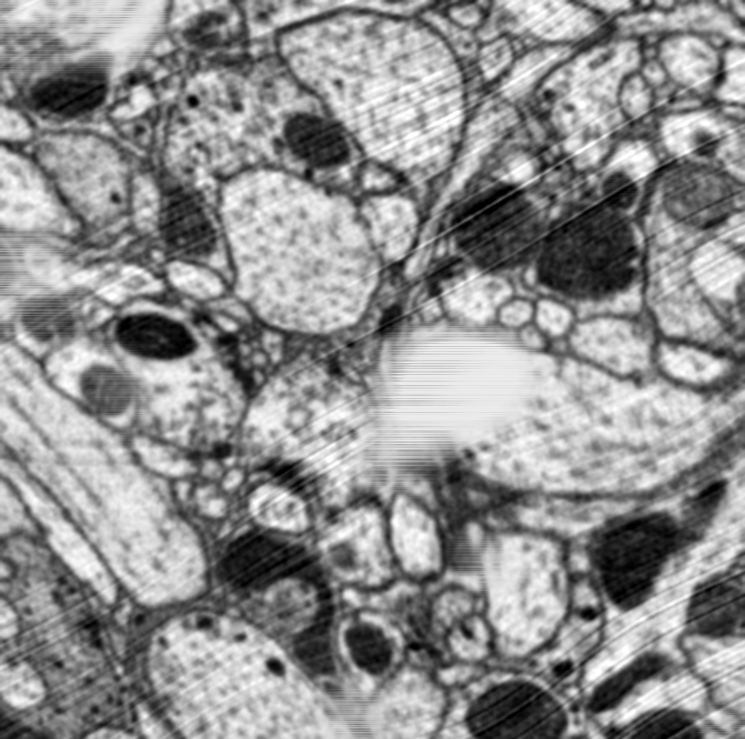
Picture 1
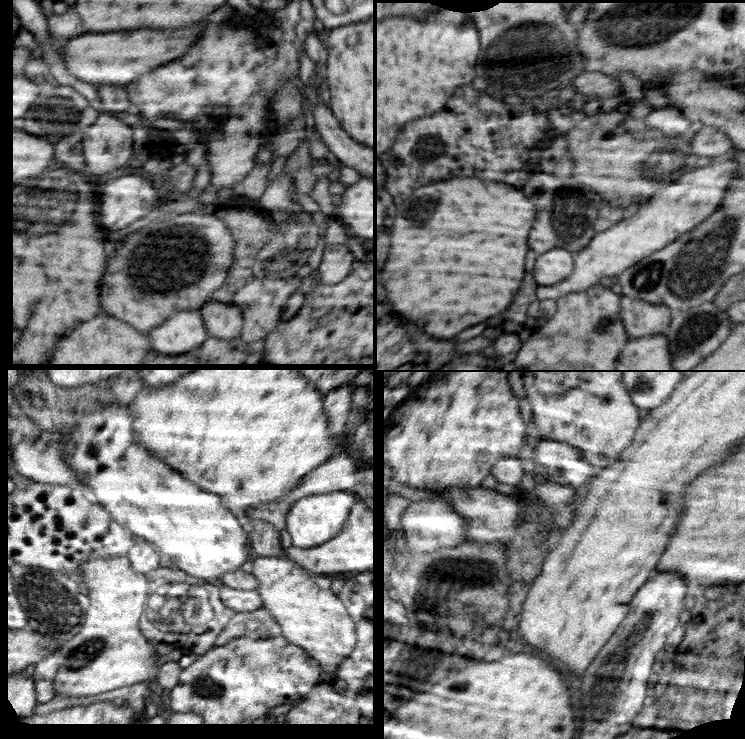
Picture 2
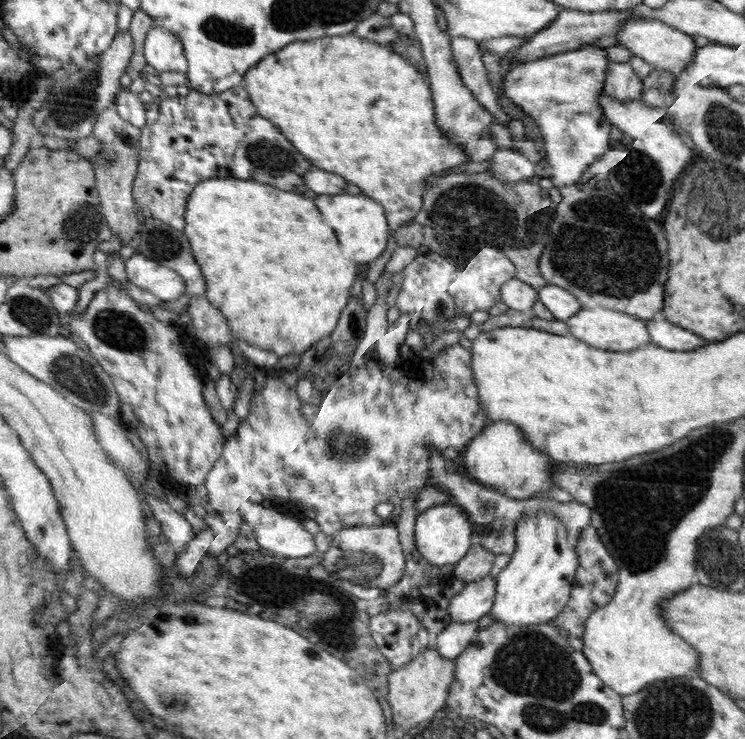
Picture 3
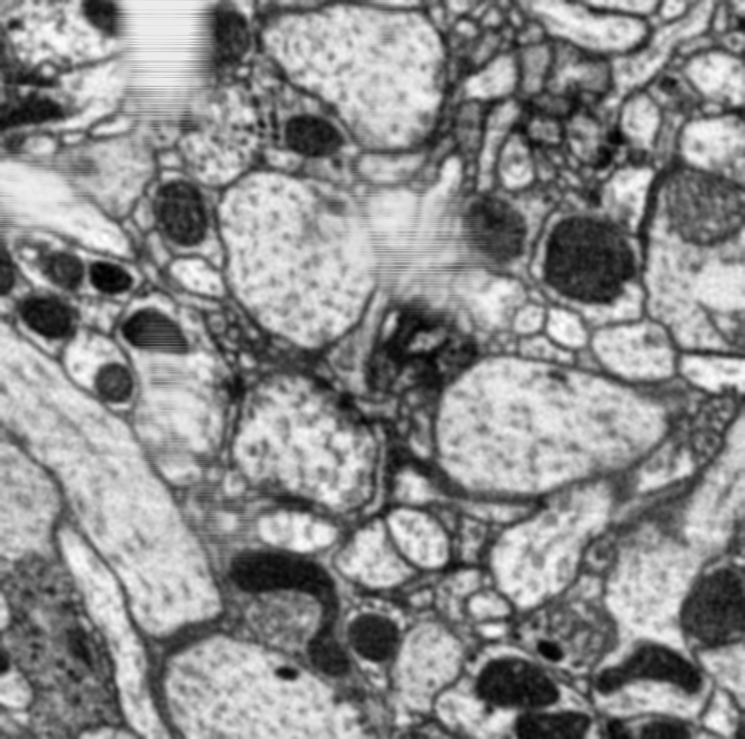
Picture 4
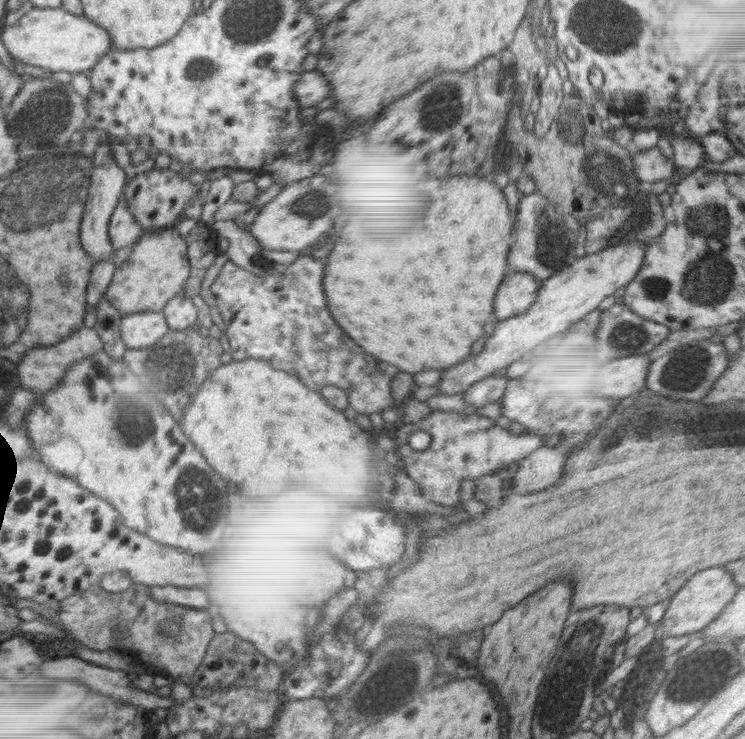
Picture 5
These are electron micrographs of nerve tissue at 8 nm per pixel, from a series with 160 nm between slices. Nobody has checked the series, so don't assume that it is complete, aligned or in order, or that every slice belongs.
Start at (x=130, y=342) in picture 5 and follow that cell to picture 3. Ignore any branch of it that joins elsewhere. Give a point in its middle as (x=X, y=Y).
(x=563, y=303)

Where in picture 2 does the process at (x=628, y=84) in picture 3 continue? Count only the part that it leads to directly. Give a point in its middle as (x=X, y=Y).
(x=107, y=150)

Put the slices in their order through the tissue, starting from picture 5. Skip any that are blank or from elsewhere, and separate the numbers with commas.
5, 2, 4, 1, 3

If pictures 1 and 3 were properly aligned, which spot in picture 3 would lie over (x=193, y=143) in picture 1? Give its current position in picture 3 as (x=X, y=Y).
(x=170, y=161)

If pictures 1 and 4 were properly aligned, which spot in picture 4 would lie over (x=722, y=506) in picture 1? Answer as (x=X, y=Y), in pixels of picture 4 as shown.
(x=715, y=488)

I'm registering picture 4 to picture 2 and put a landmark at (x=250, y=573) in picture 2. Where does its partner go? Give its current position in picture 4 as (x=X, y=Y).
(x=499, y=591)

